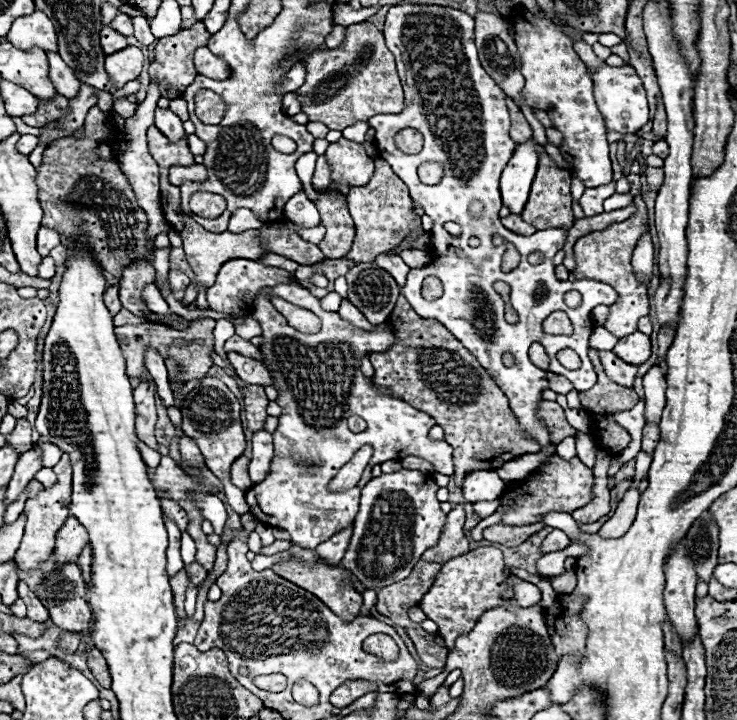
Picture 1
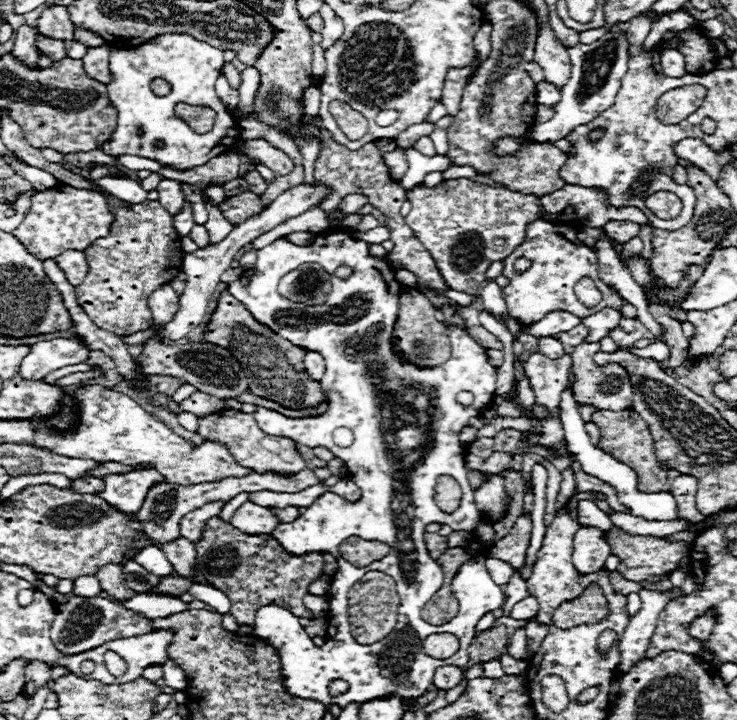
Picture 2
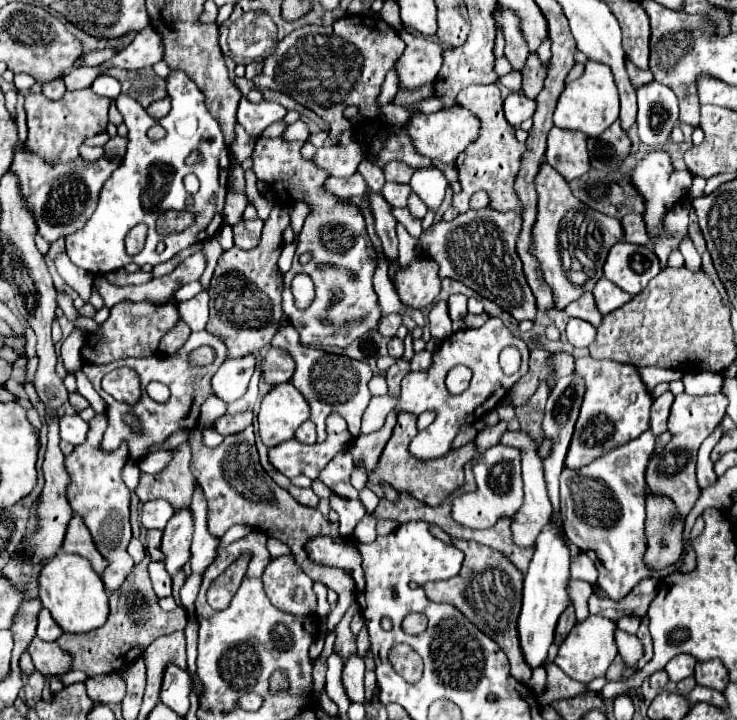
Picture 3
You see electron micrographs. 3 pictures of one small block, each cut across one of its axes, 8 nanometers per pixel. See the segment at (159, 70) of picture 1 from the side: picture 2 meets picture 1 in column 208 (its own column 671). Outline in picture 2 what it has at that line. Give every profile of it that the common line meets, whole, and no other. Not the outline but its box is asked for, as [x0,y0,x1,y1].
[664,28,718,74]

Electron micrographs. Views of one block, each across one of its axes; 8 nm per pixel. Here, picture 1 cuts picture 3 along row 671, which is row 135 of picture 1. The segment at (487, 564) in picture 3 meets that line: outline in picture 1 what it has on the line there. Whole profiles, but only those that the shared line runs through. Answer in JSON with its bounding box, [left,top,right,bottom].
[506,98,532,142]

